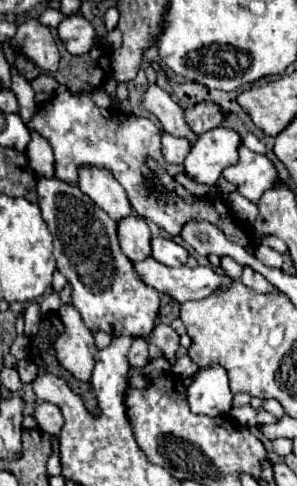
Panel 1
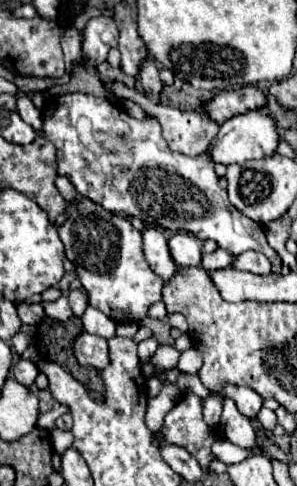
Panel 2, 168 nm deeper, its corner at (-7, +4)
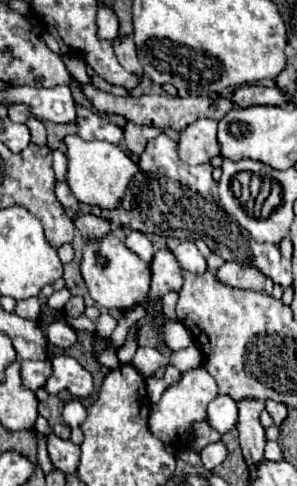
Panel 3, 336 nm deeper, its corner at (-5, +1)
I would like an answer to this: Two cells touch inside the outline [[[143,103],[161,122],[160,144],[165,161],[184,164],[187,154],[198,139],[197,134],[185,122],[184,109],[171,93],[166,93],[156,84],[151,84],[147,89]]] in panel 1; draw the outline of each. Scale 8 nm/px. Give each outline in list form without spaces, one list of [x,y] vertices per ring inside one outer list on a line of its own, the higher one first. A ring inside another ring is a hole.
[[[151,84],[145,92],[143,103],[161,122],[162,132],[187,139],[191,146],[194,145],[198,136],[185,122],[184,109],[179,106],[171,93],[166,93],[158,85]]]
[[[162,132],[160,136],[161,153],[167,163],[176,165],[184,164],[184,161],[189,154],[192,146],[189,140],[169,135],[169,133]]]

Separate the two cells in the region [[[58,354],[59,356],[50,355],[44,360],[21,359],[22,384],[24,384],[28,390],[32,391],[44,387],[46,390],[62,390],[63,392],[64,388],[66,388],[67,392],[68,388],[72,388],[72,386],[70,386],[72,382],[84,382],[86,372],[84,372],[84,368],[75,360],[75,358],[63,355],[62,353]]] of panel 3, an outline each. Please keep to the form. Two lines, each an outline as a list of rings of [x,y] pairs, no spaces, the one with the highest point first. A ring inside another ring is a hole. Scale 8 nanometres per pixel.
[[[62,353],[58,354],[59,356],[48,356],[52,372],[43,387],[46,390],[62,390],[63,392],[64,388],[66,388],[67,392],[68,388],[72,388],[70,386],[72,382],[84,382],[86,372],[72,356],[63,355]]]
[[[21,359],[21,380],[28,390],[38,390],[46,385],[46,379],[52,372],[50,359],[24,360]]]

